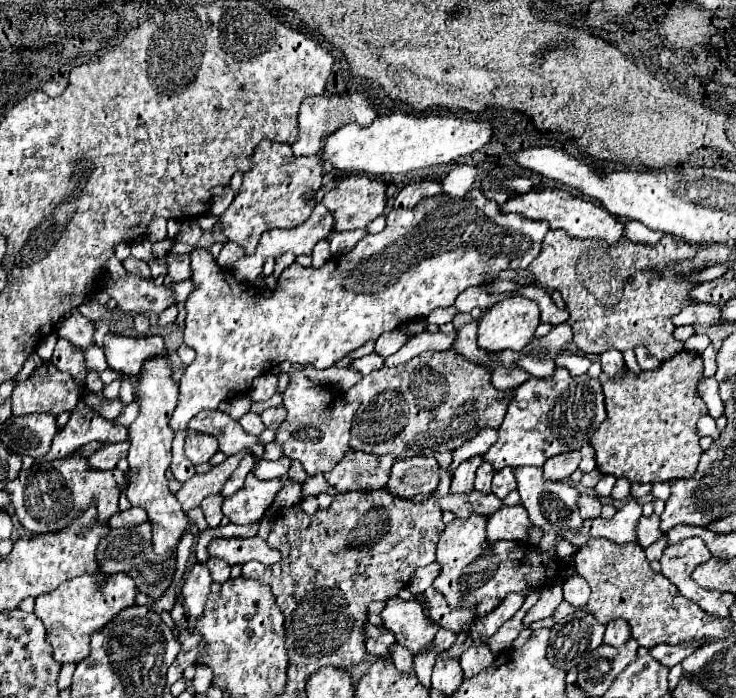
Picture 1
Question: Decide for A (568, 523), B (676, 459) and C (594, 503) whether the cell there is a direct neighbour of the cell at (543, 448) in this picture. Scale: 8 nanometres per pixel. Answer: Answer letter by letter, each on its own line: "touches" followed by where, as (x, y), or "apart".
A: touches (528, 465)
B: touches (604, 407)
C: apart

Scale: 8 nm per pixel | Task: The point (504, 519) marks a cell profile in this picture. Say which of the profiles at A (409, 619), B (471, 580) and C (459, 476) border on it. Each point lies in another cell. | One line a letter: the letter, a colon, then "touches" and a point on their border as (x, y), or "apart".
A: apart
B: touches (499, 539)
C: apart

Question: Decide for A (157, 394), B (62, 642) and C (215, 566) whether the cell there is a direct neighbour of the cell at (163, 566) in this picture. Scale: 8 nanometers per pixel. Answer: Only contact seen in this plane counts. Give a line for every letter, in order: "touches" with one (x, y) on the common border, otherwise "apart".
A: touches (152, 544)
B: touches (124, 573)
C: apart

